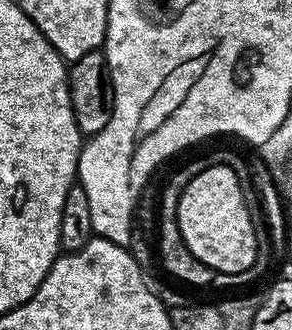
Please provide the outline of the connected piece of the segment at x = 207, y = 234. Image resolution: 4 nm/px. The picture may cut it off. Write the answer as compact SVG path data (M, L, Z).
M219 164L205 165L180 194L177 201L177 226L186 248L204 265L208 265L217 275L241 274L250 268L256 259L256 229L250 220L246 200L242 196L242 184L229 166Z

